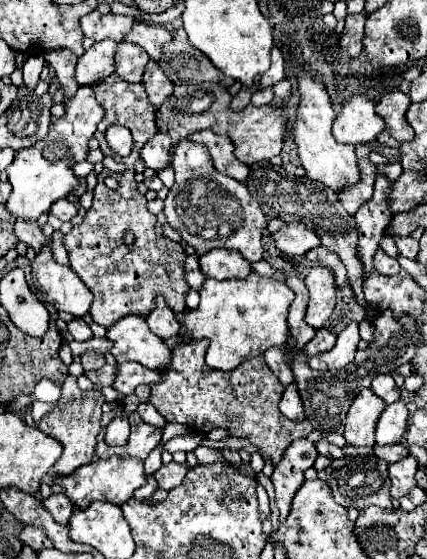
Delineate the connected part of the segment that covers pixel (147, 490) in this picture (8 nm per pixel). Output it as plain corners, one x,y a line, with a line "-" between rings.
153,474
147,476
147,484
133,493
135,499
149,499
158,489
158,483

